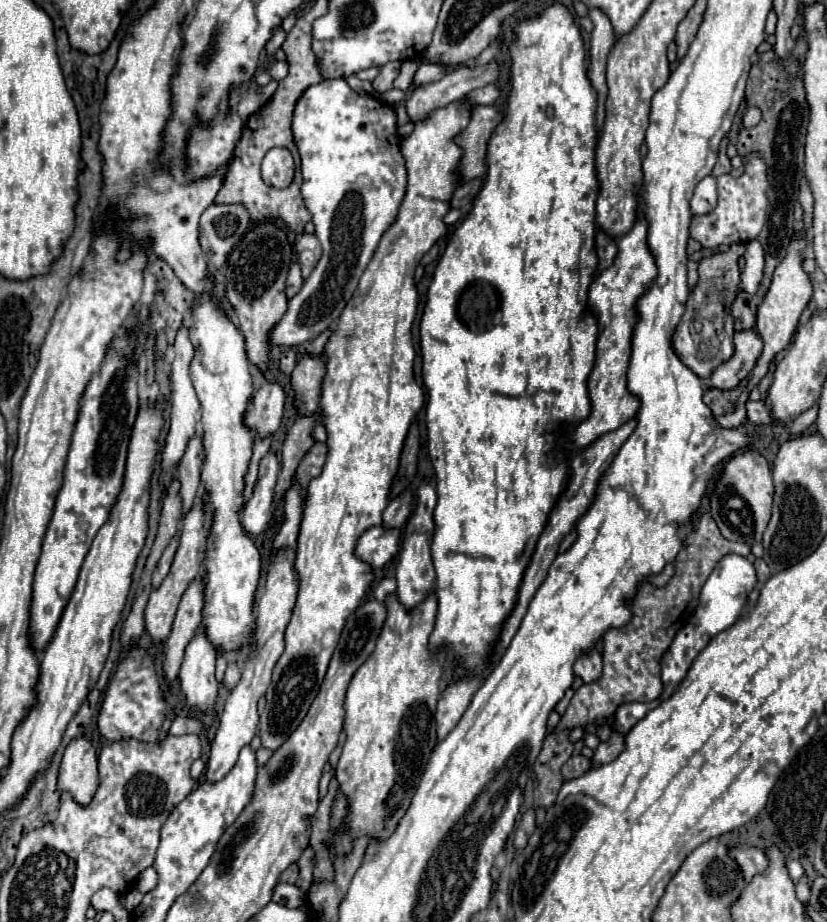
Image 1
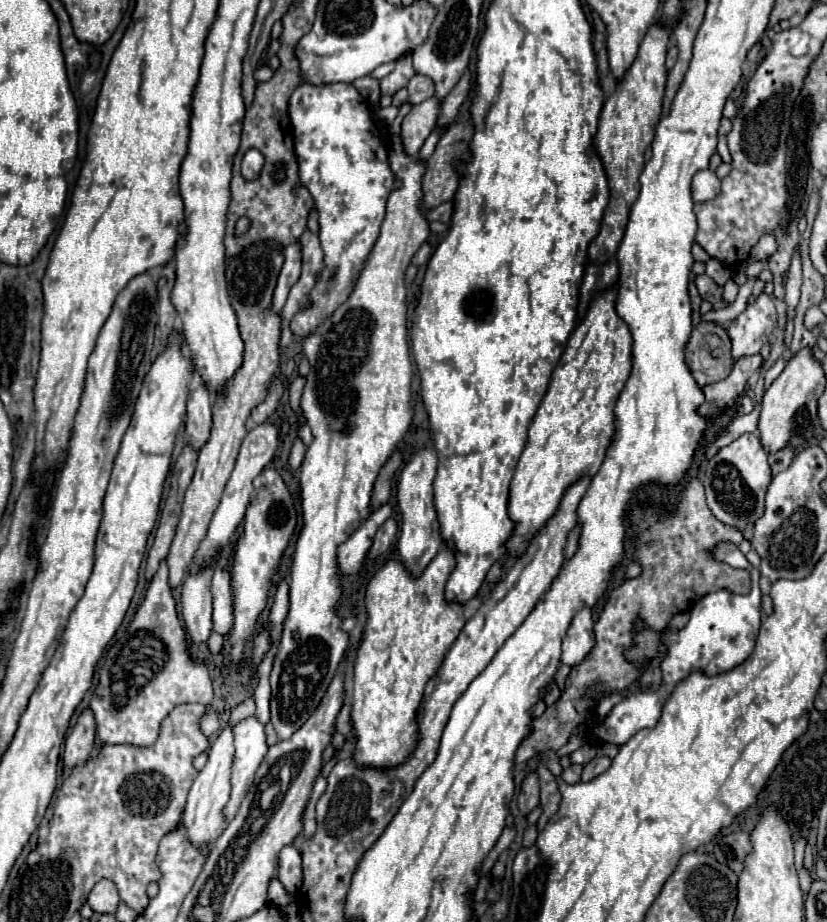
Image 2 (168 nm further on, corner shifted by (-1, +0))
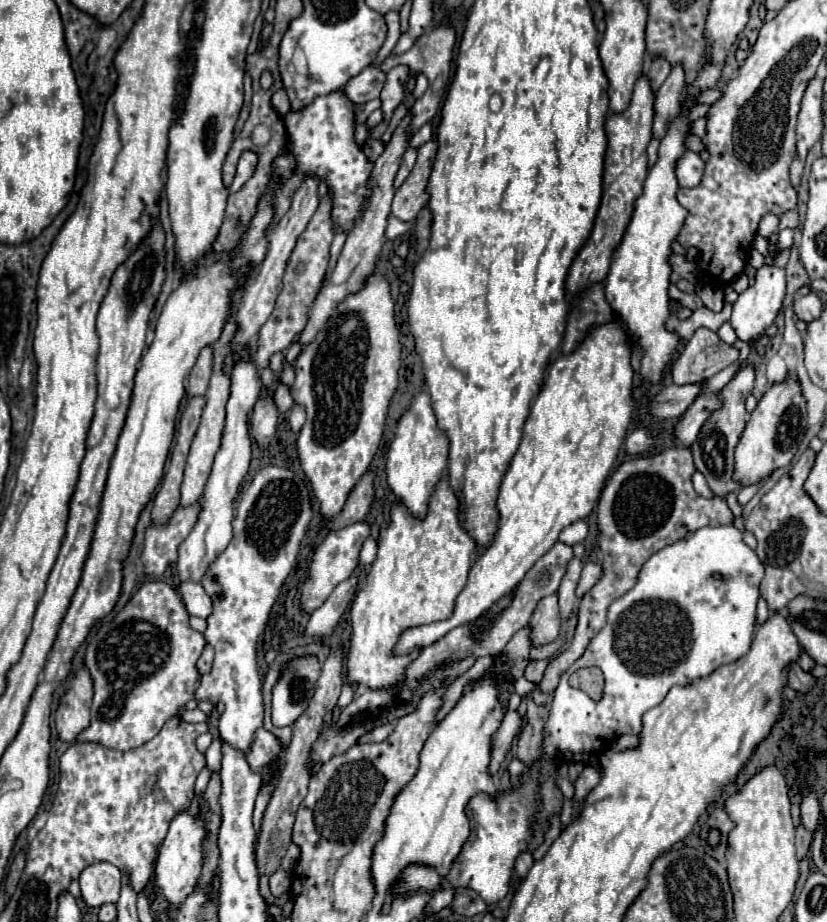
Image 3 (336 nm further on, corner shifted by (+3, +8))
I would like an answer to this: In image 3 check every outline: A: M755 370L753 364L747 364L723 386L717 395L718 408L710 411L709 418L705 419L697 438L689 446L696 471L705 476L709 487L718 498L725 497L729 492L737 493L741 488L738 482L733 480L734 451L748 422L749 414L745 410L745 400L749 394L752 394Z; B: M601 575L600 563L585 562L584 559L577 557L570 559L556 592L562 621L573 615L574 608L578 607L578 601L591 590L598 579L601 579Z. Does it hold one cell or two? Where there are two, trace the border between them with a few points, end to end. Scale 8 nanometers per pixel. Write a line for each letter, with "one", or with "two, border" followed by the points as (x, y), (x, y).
A: one
B: two, border (585, 562), (575, 587), (575, 595), (579, 599)

